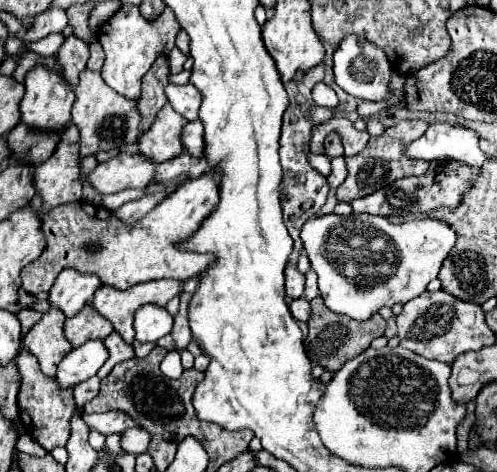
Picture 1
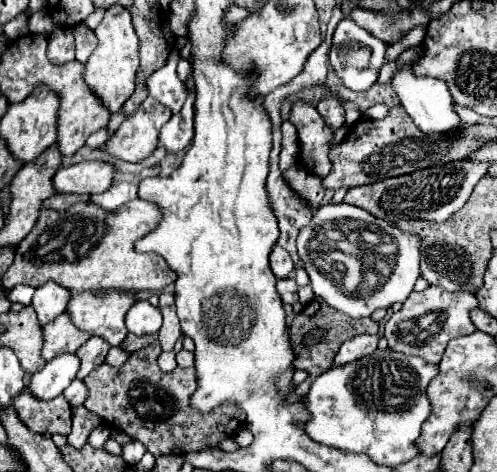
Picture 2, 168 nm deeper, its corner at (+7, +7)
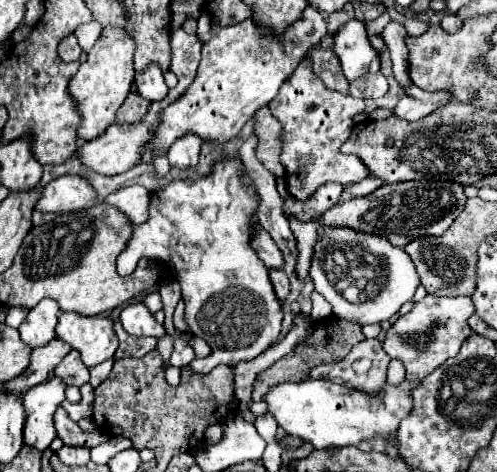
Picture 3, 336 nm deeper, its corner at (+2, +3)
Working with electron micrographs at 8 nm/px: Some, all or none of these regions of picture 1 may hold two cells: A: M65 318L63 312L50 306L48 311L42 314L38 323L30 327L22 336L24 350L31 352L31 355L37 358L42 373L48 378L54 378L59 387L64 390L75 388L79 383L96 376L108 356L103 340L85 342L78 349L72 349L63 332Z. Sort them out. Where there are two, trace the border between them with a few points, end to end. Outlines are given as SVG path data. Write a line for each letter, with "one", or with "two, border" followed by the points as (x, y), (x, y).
A: two, border (72, 349), (58, 363), (54, 378)

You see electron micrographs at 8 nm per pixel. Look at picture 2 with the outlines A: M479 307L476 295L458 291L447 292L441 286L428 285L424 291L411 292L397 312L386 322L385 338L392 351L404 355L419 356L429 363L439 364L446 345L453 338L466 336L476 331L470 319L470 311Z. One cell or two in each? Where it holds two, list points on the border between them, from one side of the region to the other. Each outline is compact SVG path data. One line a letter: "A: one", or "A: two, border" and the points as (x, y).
A: one

